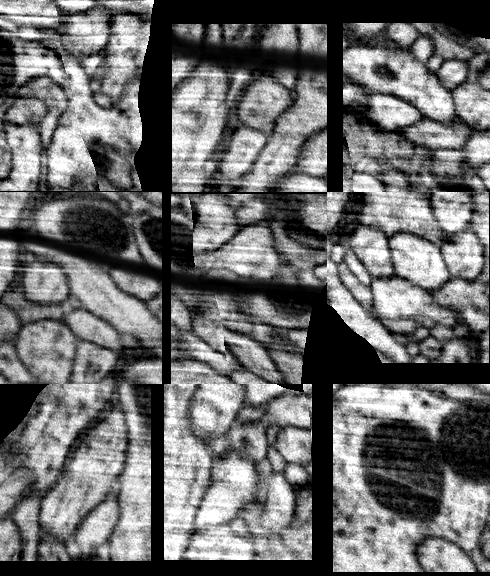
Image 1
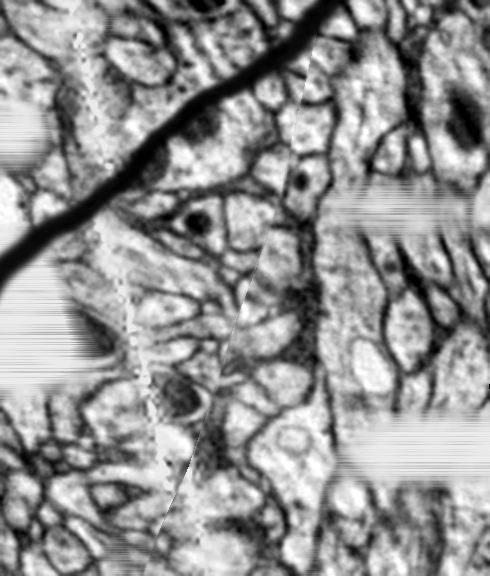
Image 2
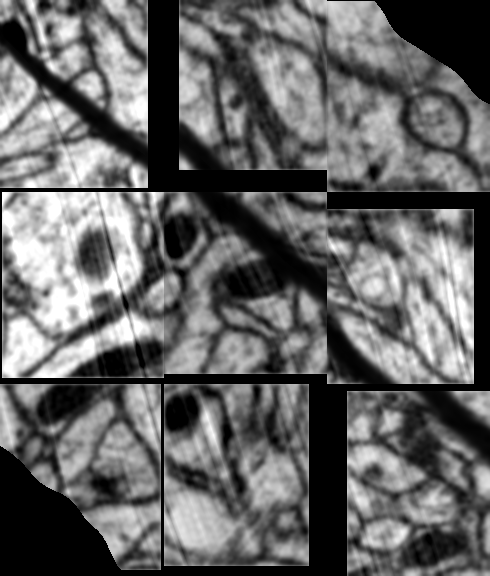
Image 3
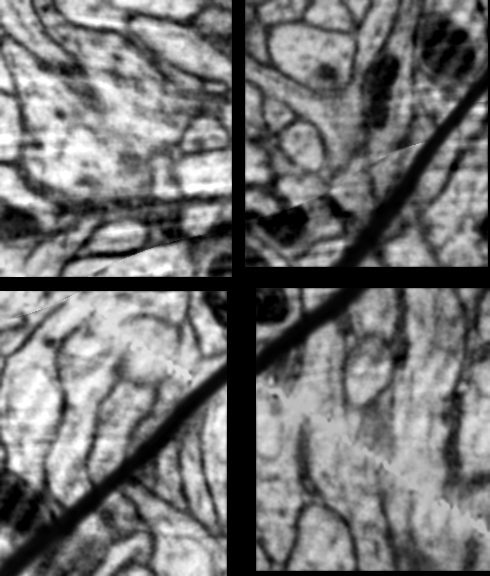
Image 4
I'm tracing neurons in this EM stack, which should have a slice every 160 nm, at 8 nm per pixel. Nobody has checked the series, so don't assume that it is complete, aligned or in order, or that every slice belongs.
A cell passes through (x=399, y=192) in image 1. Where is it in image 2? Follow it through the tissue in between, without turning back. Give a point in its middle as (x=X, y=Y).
(x=331, y=55)

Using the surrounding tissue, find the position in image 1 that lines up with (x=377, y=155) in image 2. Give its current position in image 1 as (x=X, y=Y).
(x=262, y=155)

